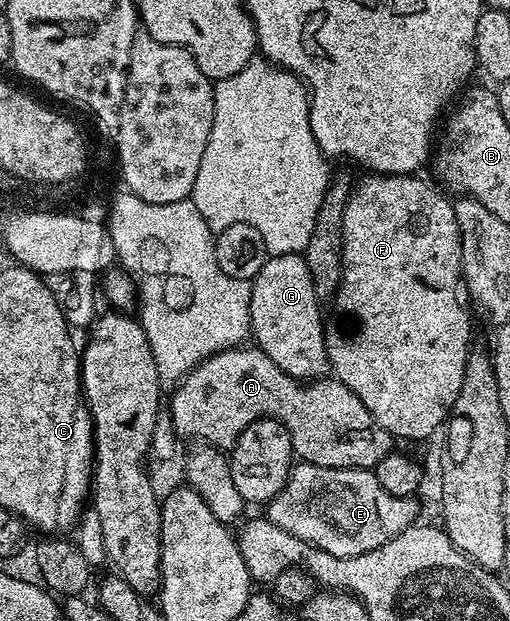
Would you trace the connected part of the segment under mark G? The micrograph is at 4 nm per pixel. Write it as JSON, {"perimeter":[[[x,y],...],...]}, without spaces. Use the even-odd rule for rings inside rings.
{"perimeter":[[[277,254],[269,257],[258,276],[252,282],[252,295],[250,296],[250,316],[252,325],[250,327],[251,337],[255,345],[264,351],[282,372],[286,372],[291,378],[297,380],[308,380],[312,373],[321,365],[325,365],[324,357],[324,331],[325,323],[320,323],[320,302],[316,293],[316,285],[312,279],[312,273],[307,262],[300,254]]]}

